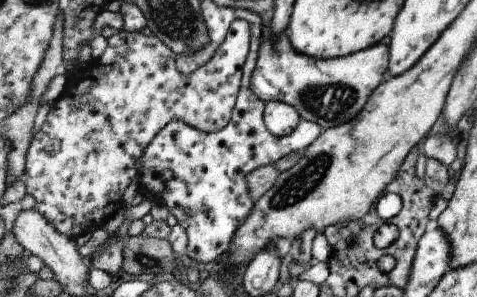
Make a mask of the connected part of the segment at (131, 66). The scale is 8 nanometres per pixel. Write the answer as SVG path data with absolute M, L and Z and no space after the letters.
M240 18L235 19L230 23L228 31L226 31L226 35L224 36L224 39L219 43L219 46L214 50L214 53L206 58L205 62L198 66L194 71L191 71L191 74L182 75L175 66L174 63L174 53L171 49L168 49L164 43L162 43L157 37L154 37L152 34L149 34L148 36L144 35L144 33L141 32L129 32L124 31L122 29L117 30L117 32L114 33L114 35L110 36L107 39L107 46L104 48L104 51L97 57L97 59L91 60L89 63L87 63L86 67L84 69L77 68L74 69L68 76L67 76L67 84L65 85L65 88L63 89L63 92L59 95L59 98L56 98L56 101L51 105L50 109L45 111L45 114L41 115L38 123L36 124L35 131L33 133L33 136L31 137L30 143L28 144L27 150L25 151L25 168L24 173L22 175L22 179L25 185L25 194L30 195L33 199L33 205L31 207L32 210L36 211L36 213L39 213L48 225L51 225L60 235L65 235L66 237L75 239L78 237L78 235L84 235L84 233L88 233L94 231L96 228L101 228L102 224L112 213L117 211L120 207L123 207L124 205L120 201L122 199L122 195L124 195L124 189L128 187L128 184L130 181L132 181L134 174L136 173L139 157L142 155L142 152L144 151L144 148L149 144L149 141L160 131L161 127L164 127L168 122L171 122L172 120L180 120L184 123L187 123L190 127L193 127L194 129L197 129L198 131L201 131L202 133L214 133L217 131L220 131L230 119L231 111L233 108L233 105L235 104L235 99L237 96L237 91L239 90L239 82L241 81L241 67L244 65L245 57L247 56L247 51L249 50L249 25L244 20L241 20Z

